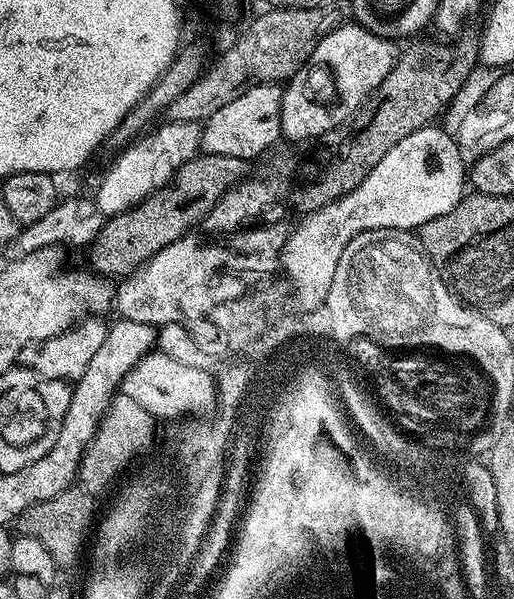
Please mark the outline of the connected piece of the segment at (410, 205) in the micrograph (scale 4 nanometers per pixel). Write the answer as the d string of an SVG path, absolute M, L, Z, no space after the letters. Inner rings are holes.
M438 126L420 128L415 134L407 134L403 142L387 150L383 162L351 190L343 198L323 206L317 212L311 212L300 217L301 221L286 235L285 247L281 252L280 267L289 275L297 296L313 310L316 304L320 305L331 290L331 278L335 278L335 266L339 266L339 258L343 258L343 250L347 250L347 242L355 238L360 232L369 228L403 228L406 230L420 229L421 225L431 222L431 218L439 218L447 214L460 202L461 197L467 192L467 160L461 157L463 148L460 143L453 141L449 132L444 132Z

